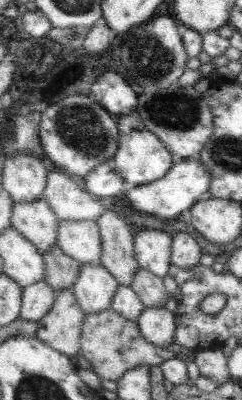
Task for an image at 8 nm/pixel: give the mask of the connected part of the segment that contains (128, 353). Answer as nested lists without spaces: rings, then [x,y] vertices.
[[[112,307],[104,312],[84,314],[80,335],[80,351],[77,355],[81,362],[90,367],[94,373],[104,379],[116,382],[128,369],[137,365],[159,365],[173,357],[191,358],[194,351],[183,351],[178,347],[159,348],[148,343],[137,328],[135,321],[128,321],[116,313]]]

